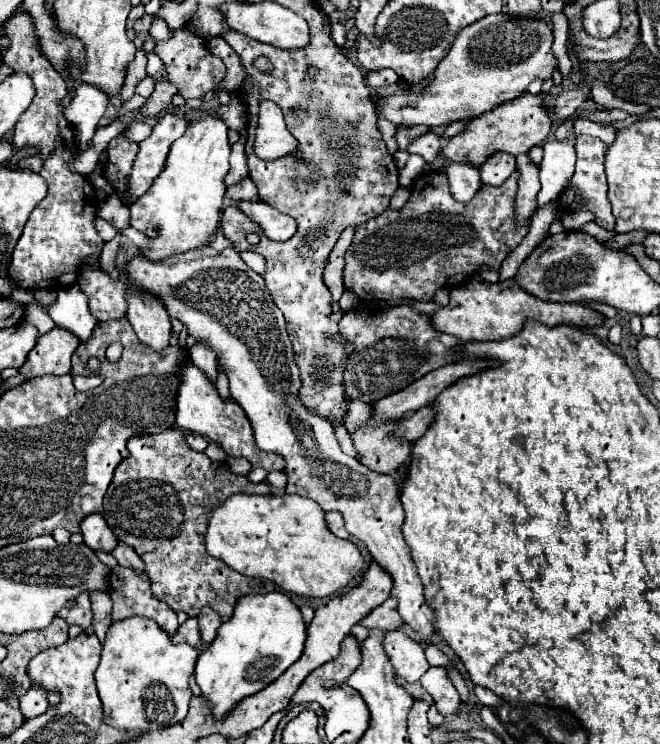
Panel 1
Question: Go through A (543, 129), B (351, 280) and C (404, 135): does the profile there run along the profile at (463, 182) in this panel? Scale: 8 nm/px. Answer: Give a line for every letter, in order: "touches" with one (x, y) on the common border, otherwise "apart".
A: touches (465, 162)
B: touches (452, 195)
C: apart

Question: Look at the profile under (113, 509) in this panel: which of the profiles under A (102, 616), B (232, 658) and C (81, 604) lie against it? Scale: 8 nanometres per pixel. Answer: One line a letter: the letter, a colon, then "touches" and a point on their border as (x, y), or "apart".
A: apart
B: touches (243, 595)
C: apart

